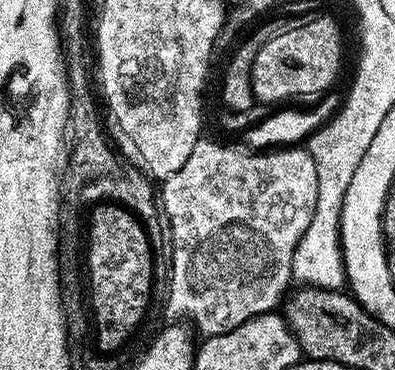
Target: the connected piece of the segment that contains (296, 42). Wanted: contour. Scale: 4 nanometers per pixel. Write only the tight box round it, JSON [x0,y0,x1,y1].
[251,16,343,106]

